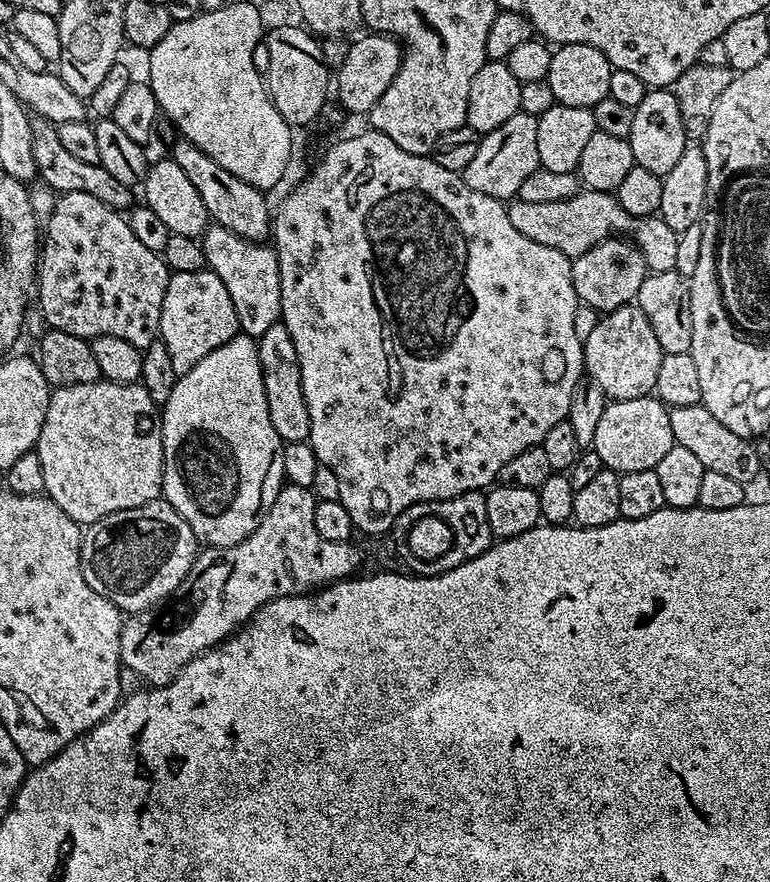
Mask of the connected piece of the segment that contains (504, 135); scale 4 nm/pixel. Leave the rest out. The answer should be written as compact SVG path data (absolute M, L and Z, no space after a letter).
M518 111L514 118L502 122L498 130L490 130L481 135L478 154L474 154L470 166L466 166L462 175L470 190L478 190L478 194L486 194L495 200L508 202L517 195L522 182L539 167L538 119Z

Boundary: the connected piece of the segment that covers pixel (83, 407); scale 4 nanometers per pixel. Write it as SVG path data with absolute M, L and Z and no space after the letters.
M101 378L89 384L52 388L46 406L46 422L42 422L42 434L34 449L42 462L44 492L81 526L118 510L130 510L161 499L164 487L161 419L158 405L140 382L119 384Z

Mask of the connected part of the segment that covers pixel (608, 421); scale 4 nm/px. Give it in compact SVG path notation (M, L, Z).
M655 395L608 402L595 427L591 451L598 454L601 465L611 472L623 474L634 470L656 468L676 443L670 430L670 411Z

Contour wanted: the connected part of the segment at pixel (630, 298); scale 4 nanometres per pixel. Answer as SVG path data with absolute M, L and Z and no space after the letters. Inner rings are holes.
M628 238L603 240L598 246L586 250L586 254L572 260L572 281L577 301L586 307L595 308L600 314L633 303L647 275L649 271L642 254Z

